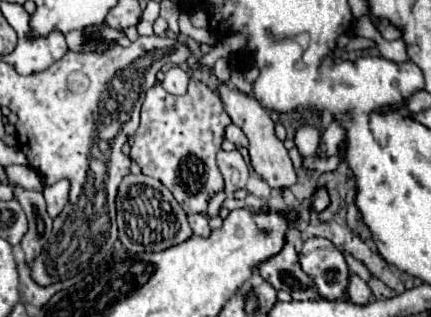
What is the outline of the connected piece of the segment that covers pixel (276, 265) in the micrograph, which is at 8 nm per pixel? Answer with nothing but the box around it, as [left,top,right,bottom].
[259,243,319,301]

